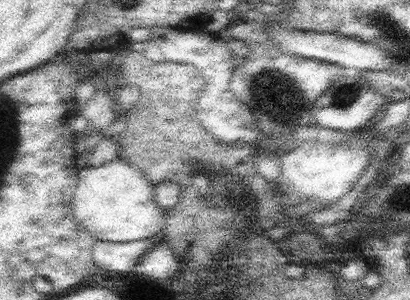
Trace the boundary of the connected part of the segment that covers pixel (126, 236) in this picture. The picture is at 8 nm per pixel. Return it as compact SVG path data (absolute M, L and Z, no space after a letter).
M113 158L107 164L101 166L87 166L77 172L77 184L75 192L71 196L71 218L77 222L77 226L85 226L85 230L95 236L99 242L145 242L153 240L151 236L161 236L161 228L165 226L165 214L157 206L153 198L153 184L149 178L137 168L131 166L125 158Z

